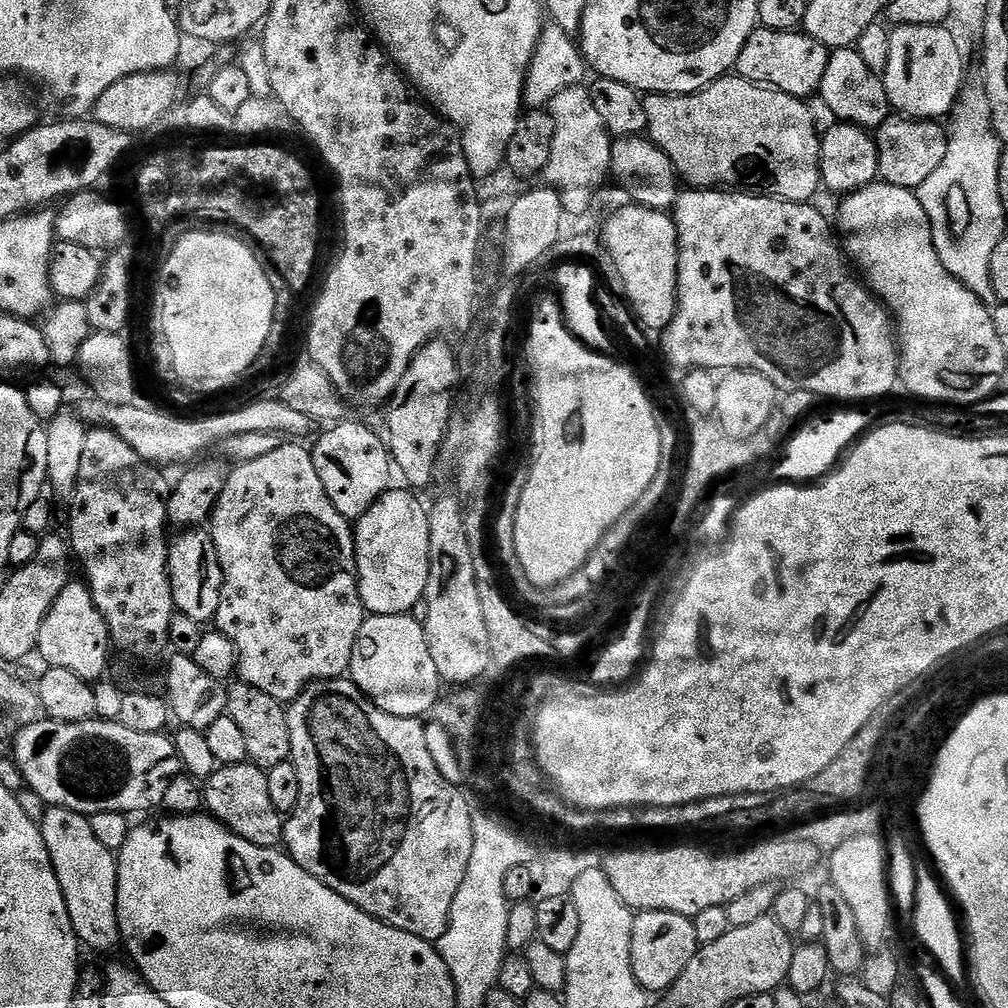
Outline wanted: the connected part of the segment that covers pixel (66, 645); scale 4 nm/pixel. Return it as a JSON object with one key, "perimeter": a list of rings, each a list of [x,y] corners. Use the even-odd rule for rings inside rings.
{"perimeter":[[[69,579],[62,594],[58,594],[50,614],[46,614],[46,622],[42,622],[38,656],[45,660],[48,668],[70,670],[84,680],[96,682],[108,668],[108,648],[108,627],[94,602],[92,591],[83,579]]]}

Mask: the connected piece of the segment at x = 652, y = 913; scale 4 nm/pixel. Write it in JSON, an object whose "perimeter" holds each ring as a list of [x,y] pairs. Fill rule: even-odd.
{"perimeter":[[[650,910],[636,912],[632,918],[630,934],[630,966],[634,970],[634,978],[649,994],[667,993],[674,982],[690,966],[690,958],[694,958],[696,949],[700,947],[698,934],[694,934],[694,922],[691,916],[674,914],[666,910]]]}

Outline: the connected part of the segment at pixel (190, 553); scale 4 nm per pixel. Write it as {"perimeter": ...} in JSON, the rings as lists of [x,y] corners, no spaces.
{"perimeter":[[[184,530],[180,536],[172,536],[168,546],[168,577],[172,587],[172,597],[176,611],[194,618],[201,626],[213,623],[222,602],[224,575],[216,557],[216,547],[212,545],[211,535],[204,530]]]}

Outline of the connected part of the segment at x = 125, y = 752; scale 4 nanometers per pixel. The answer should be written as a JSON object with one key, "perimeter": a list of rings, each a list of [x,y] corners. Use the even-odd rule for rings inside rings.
{"perimeter":[[[43,718],[23,726],[15,733],[11,759],[22,770],[26,788],[38,794],[48,806],[74,810],[83,816],[92,817],[107,811],[131,814],[159,809],[166,798],[166,790],[182,769],[176,741],[164,732],[141,734],[117,720],[91,718],[86,721],[58,721]]]}

